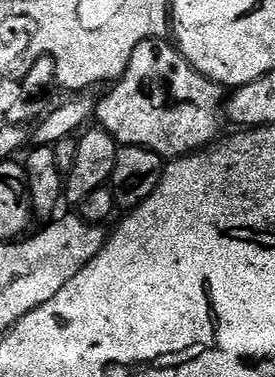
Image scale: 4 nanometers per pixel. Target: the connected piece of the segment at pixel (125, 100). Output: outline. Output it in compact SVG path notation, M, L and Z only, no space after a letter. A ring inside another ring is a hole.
M167 39L147 40L134 50L126 70L103 97L99 97L94 120L116 139L117 145L142 146L164 157L165 161L177 156L190 156L213 143L221 135L222 109L226 104L226 92L221 85L206 79L176 47Z

